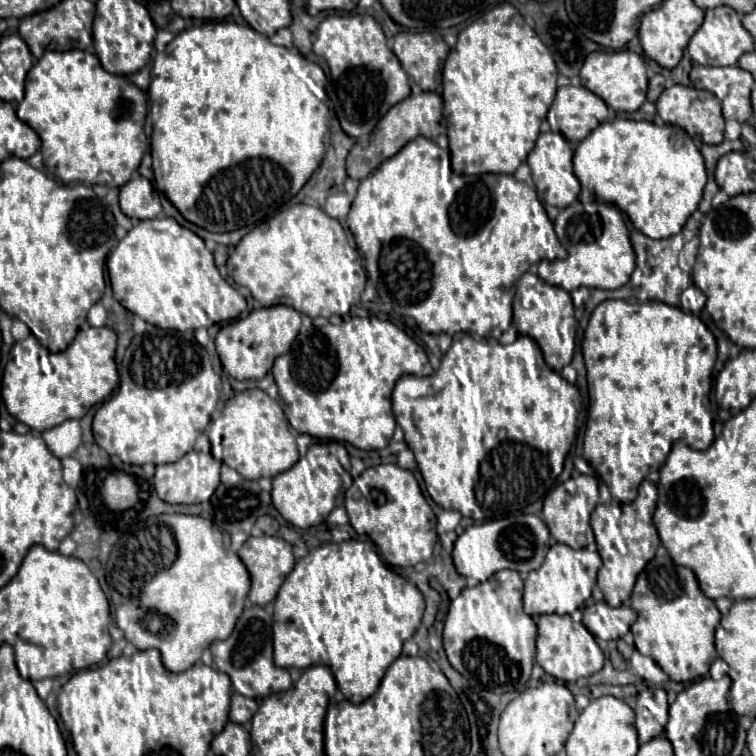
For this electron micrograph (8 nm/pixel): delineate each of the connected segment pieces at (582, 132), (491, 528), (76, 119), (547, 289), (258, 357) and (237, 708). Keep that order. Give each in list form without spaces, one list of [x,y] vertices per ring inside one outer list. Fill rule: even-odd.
[[[561,86],[547,113],[550,129],[571,140],[583,140],[607,118],[607,104],[583,86]]]
[[[513,514],[503,520],[489,520],[483,524],[467,526],[465,532],[455,540],[453,564],[461,576],[485,582],[495,572],[509,568],[521,574],[537,570],[543,564],[549,546],[549,530],[545,522],[535,514]]]
[[[85,50],[46,51],[27,72],[25,98],[17,108],[19,120],[27,122],[41,138],[41,154],[47,170],[55,170],[65,184],[83,182],[119,188],[131,178],[147,151],[144,132],[147,98],[127,76],[105,72],[99,58]]]
[[[525,272],[517,282],[517,292],[513,300],[513,324],[519,334],[527,334],[537,340],[545,362],[555,372],[572,361],[575,349],[575,307],[569,292],[559,286],[543,282],[539,276]]]
[[[291,306],[259,308],[259,310],[253,310],[243,320],[225,324],[215,338],[215,346],[221,358],[223,370],[237,380],[263,378],[271,370],[275,358],[281,354],[287,354],[287,350],[291,348],[291,342],[299,334],[299,328],[301,328],[301,314]]]
[[[233,694],[231,696],[231,710],[229,710],[229,720],[237,722],[237,724],[245,724],[253,718],[253,714],[257,712],[257,702],[253,698],[241,696],[241,694]]]

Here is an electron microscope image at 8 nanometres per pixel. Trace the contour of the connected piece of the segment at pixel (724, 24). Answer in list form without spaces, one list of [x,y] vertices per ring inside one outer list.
[[[717,6],[717,8],[705,10],[705,22],[693,34],[693,38],[689,40],[687,50],[689,50],[689,56],[693,58],[693,62],[697,62],[697,64],[705,64],[705,66],[733,66],[733,64],[737,64],[741,54],[753,50],[753,38],[743,28],[741,16],[731,6]]]

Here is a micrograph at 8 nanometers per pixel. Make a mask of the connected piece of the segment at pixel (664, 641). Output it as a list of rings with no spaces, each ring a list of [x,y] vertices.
[[[657,554],[637,578],[637,584],[631,594],[631,608],[637,612],[637,622],[631,626],[631,632],[635,636],[635,648],[641,654],[653,658],[671,680],[689,682],[709,672],[711,662],[717,658],[713,634],[715,634],[721,614],[715,602],[701,592],[699,582],[691,568],[675,564],[667,554]]]

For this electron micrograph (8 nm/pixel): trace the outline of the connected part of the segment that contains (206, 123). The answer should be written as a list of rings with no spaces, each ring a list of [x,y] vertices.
[[[205,22],[201,26],[193,26],[193,28],[187,28],[187,30],[179,32],[167,44],[167,48],[155,56],[151,75],[156,77],[152,78],[147,90],[150,102],[149,121],[153,123],[151,133],[153,180],[156,189],[173,202],[173,206],[181,212],[181,216],[185,220],[189,220],[189,222],[193,222],[193,224],[209,230],[209,232],[229,232],[229,230],[243,228],[245,224],[255,226],[255,224],[267,220],[269,216],[277,214],[283,208],[281,204],[289,202],[303,188],[303,184],[311,178],[315,168],[321,164],[323,154],[325,154],[323,138],[325,132],[327,132],[327,121],[331,113],[325,91],[328,78],[319,65],[307,60],[307,58],[303,58],[301,62],[297,62],[299,66],[291,66],[291,70],[299,78],[303,74],[303,84],[301,84],[301,80],[289,70],[287,60],[285,60],[285,52],[287,52],[287,48],[271,44],[265,34],[255,32],[248,24]]]

